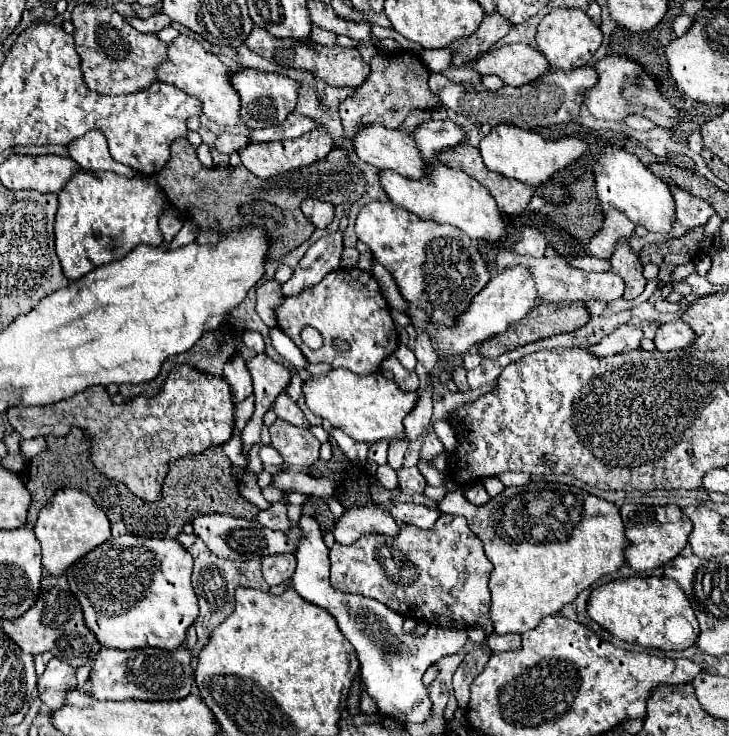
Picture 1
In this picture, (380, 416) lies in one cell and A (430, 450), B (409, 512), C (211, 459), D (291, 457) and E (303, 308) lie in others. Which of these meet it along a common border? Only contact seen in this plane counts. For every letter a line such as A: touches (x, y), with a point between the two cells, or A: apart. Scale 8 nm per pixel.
A: apart
B: apart
C: apart
D: apart
E: touches (354, 371)

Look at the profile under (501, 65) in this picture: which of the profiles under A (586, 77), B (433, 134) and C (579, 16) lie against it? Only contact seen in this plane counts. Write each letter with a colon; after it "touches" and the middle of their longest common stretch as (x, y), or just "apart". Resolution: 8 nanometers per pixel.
A: touches (528, 82)
B: apart
C: touches (545, 57)

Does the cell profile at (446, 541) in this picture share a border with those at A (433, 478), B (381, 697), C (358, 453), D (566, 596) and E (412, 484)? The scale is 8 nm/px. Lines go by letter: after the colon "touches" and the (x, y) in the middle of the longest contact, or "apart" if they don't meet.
A: apart
B: touches (359, 594)
C: apart
D: touches (484, 555)
E: apart

